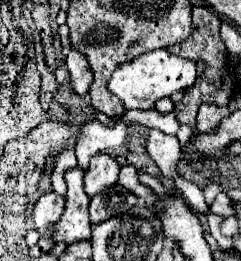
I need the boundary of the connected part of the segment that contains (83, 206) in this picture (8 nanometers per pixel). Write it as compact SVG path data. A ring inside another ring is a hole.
M74 166L64 174L64 182L68 186L66 192L66 210L62 218L52 226L56 242L80 242L90 236L90 218L88 218L88 202L84 196L84 170Z

